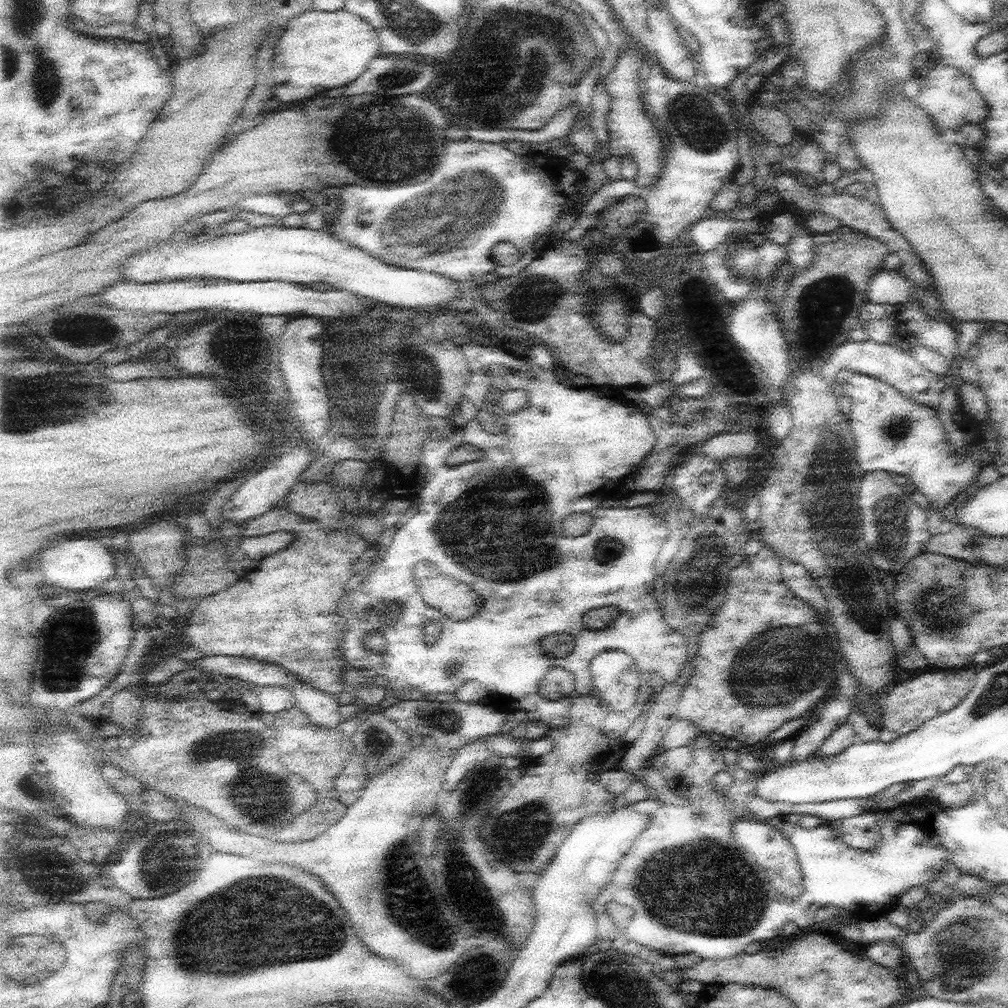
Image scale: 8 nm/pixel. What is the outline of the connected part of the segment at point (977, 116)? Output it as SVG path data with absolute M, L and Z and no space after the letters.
M945 65L942 68L932 68L926 74L926 84L922 86L922 90L920 89L914 101L933 118L937 131L940 133L959 130L965 124L980 124L985 121L989 113L988 103L976 90L969 74L953 66Z

